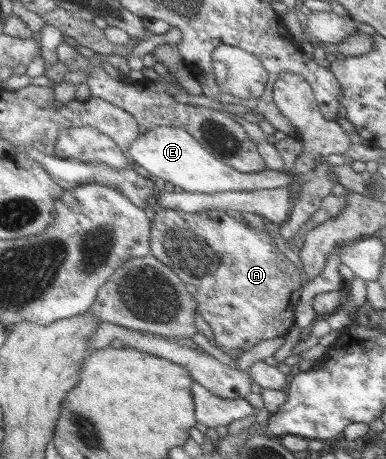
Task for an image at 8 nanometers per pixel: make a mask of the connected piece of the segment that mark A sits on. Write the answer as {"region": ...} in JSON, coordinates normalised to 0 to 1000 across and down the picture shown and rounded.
{"region":[[[409,453],[391,481],[389,551],[435,580],[474,614],[505,623],[508,680],[541,706],[567,760],[614,784],[619,763],[645,760],[676,741],[738,732],[762,708],[762,671],[777,651],[782,606],[759,571],[723,545],[687,503],[619,484],[575,458],[505,466]]]}

